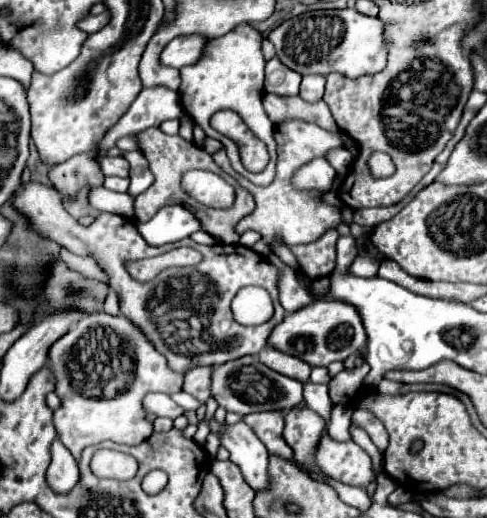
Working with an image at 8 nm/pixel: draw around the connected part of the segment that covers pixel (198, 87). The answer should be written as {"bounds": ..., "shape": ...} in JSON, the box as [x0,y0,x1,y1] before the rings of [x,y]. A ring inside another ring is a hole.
{"bounds":[179,25,277,187],"shape":[[[251,25],[235,27],[233,31],[229,31],[229,35],[223,35],[221,39],[211,39],[211,51],[207,51],[199,63],[181,69],[179,99],[181,99],[185,113],[205,131],[205,135],[222,143],[227,151],[227,157],[231,161],[231,167],[237,173],[241,173],[245,179],[249,179],[251,183],[265,187],[273,181],[277,155],[275,155],[275,139],[273,139],[275,127],[273,127],[273,123],[269,123],[269,119],[265,119],[265,109],[261,107],[263,73],[265,73],[265,59],[261,53],[261,41],[263,41],[263,35],[259,31],[255,31]],[[223,109],[235,111],[245,121],[245,125],[267,145],[271,161],[269,161],[267,169],[261,173],[249,173],[239,159],[239,149],[234,146],[234,142],[223,137],[221,133],[217,133],[209,125],[211,115],[217,111],[223,111]]]}

